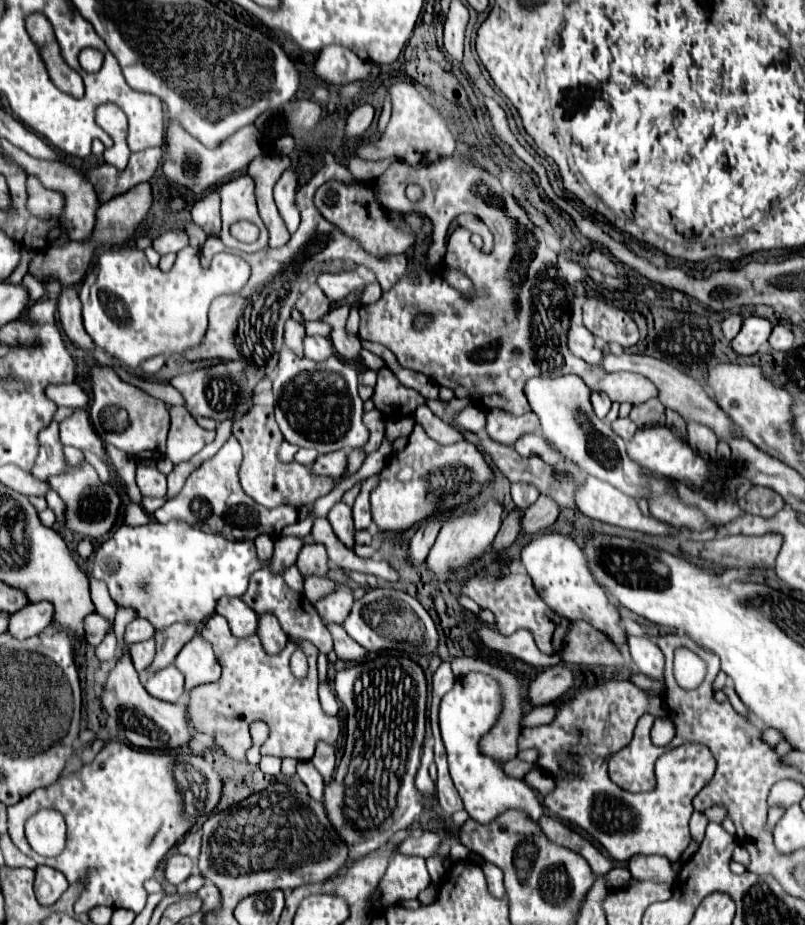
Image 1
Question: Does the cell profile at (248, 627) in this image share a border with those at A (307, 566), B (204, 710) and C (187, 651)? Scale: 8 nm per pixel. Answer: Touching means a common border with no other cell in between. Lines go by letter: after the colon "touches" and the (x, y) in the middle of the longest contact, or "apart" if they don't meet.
A: apart
B: touches (229, 627)
C: apart

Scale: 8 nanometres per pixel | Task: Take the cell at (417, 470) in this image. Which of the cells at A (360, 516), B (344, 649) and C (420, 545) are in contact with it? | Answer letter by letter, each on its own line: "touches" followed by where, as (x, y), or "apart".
A: touches (369, 501)
B: apart
C: touches (427, 519)

